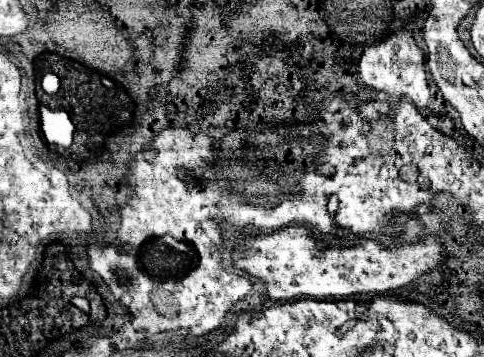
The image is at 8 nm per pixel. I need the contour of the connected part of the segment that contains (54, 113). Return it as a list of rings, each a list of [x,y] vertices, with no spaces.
[[[40,107],[40,129],[48,143],[70,147],[74,141],[74,123],[62,109]]]

